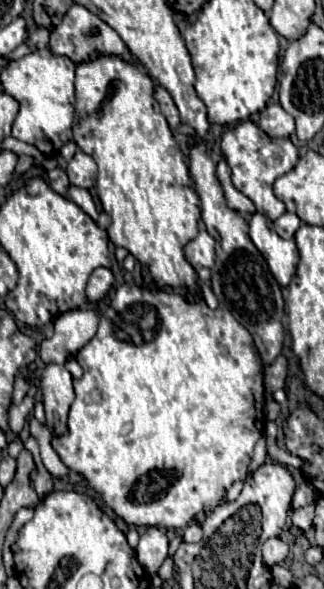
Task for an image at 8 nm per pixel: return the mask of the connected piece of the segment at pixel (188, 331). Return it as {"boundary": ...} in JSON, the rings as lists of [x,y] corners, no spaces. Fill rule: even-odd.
{"boundary":[[[124,283],[118,287],[116,297],[112,299],[110,307],[102,313],[98,333],[82,351],[78,351],[76,361],[84,369],[82,379],[74,381],[76,399],[70,407],[68,415],[68,435],[54,437],[52,445],[60,459],[72,469],[86,477],[88,485],[94,487],[104,503],[116,511],[128,525],[152,525],[152,527],[166,527],[166,529],[182,529],[186,527],[196,513],[204,511],[210,513],[218,503],[224,499],[228,487],[236,481],[242,481],[248,473],[248,465],[254,455],[254,445],[258,437],[264,433],[264,377],[262,377],[262,365],[254,347],[252,335],[230,315],[226,309],[210,309],[204,299],[190,303],[182,295],[166,293],[166,291],[150,291],[148,287],[138,287]],[[94,391],[102,391],[100,403],[86,403],[86,397]]]}

